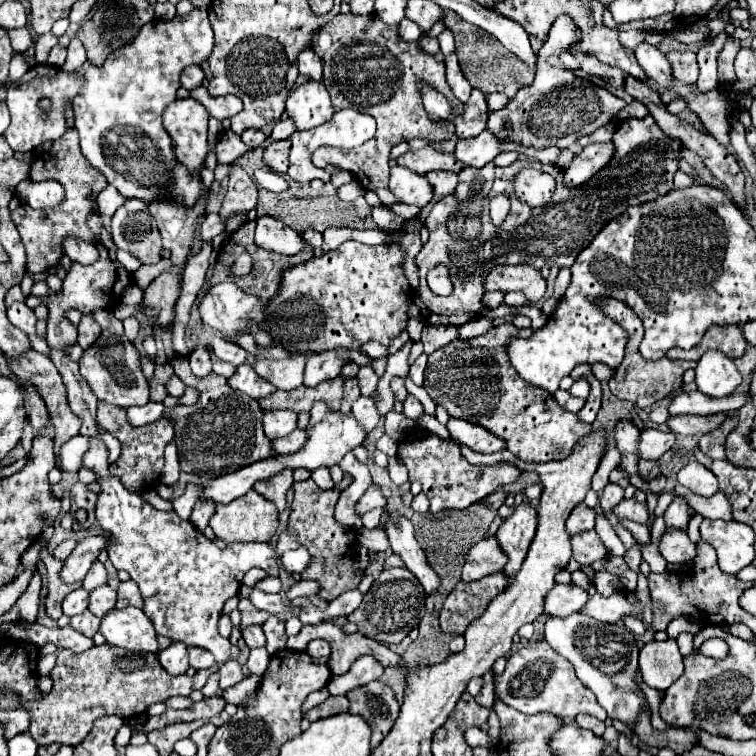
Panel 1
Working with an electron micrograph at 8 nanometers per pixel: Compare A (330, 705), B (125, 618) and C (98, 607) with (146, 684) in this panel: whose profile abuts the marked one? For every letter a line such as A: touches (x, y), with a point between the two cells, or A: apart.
A: apart
B: touches (130, 649)
C: apart

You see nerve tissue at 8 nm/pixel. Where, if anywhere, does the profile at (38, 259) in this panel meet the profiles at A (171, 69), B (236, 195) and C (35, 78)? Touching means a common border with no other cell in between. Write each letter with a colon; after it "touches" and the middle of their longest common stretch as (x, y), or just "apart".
A: touches (87, 158)
B: apart
C: touches (61, 135)

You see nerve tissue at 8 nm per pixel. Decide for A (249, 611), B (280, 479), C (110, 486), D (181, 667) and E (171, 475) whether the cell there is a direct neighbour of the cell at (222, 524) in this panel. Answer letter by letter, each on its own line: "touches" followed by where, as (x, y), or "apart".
A: apart
B: touches (266, 498)
C: touches (247, 541)
D: apart
E: apart

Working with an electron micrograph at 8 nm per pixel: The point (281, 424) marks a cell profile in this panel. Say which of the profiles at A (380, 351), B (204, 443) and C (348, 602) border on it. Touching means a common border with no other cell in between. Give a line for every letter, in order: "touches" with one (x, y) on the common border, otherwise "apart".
A: apart
B: touches (262, 427)
C: apart

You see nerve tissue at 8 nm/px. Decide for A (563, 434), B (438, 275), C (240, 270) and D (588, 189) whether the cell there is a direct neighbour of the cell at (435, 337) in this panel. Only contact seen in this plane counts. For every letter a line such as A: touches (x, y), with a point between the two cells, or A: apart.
A: touches (442, 346)
B: apart
C: apart
D: touches (442, 324)

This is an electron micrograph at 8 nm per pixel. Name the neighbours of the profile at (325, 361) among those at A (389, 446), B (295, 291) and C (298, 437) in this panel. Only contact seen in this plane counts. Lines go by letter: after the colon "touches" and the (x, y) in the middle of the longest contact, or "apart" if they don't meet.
A: apart
B: touches (336, 348)
C: apart

